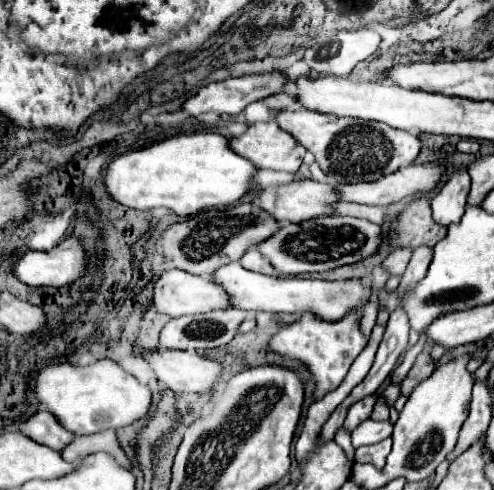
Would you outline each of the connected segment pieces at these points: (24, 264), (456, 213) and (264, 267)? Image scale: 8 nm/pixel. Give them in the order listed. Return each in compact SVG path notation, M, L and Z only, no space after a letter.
M68 237L50 253L28 251L14 265L14 275L26 285L64 287L80 279L86 271L86 251L80 237Z
M454 171L448 183L432 199L432 215L438 225L448 227L450 223L460 223L466 207L466 197L470 191L470 177L466 171Z
M250 249L242 259L240 259L240 265L250 269L250 271L260 271L260 273L266 273L266 275L276 275L274 267L270 267L270 261L260 255L256 249Z

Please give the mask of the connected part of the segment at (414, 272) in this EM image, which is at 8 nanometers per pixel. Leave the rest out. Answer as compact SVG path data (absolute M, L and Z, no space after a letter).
M420 245L414 249L412 259L410 259L410 263L402 275L402 281L400 281L402 287L414 287L414 283L418 283L426 275L432 253L434 253L432 247L426 247L426 245Z

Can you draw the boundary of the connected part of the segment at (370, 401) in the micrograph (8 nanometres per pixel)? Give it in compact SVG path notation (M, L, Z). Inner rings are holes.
M368 395L364 397L362 401L354 403L350 409L348 409L348 417L344 421L344 427L348 431L354 431L362 421L366 421L372 413L372 407L374 407L374 401L376 401L376 395Z

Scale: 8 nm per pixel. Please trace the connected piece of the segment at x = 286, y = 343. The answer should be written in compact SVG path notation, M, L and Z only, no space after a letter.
M304 313L298 323L292 323L290 327L274 333L274 337L270 341L270 351L308 365L308 369L312 371L312 375L316 379L314 397L320 399L330 389L334 389L342 383L350 365L354 363L358 353L366 347L366 343L368 343L368 339L360 333L360 327L358 327L358 313L352 313L336 323L328 323L312 313Z

